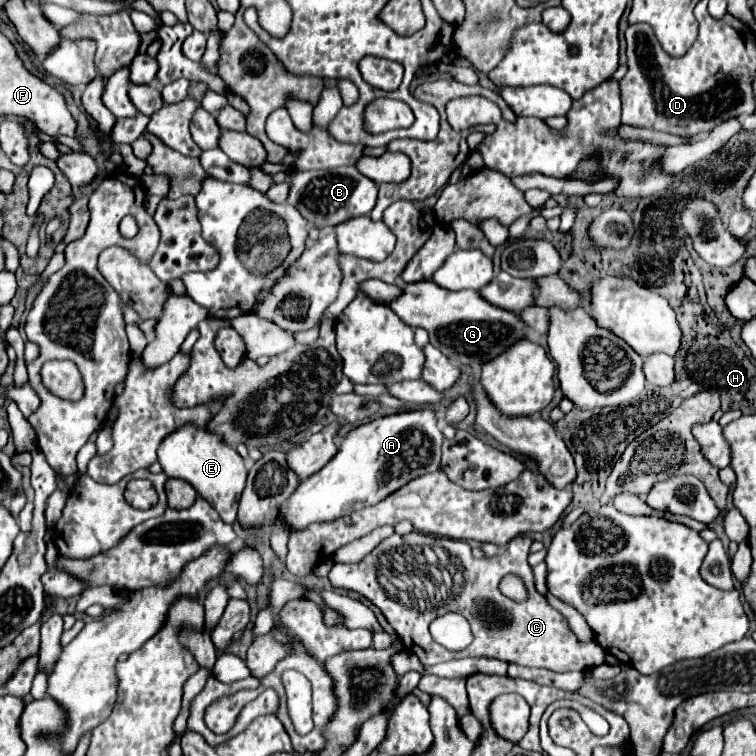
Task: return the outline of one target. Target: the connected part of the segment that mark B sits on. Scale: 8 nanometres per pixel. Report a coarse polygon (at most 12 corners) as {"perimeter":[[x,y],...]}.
{"perimeter":[[356,167],[298,171],[286,203],[312,227],[336,227],[376,205]]}

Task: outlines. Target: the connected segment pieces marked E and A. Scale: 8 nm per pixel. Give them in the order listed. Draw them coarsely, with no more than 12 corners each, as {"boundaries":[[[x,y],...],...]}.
{"boundaries":[[[206,427],[164,437],[158,463],[236,521],[246,469]],[[432,409],[358,425],[298,485],[292,529],[376,505],[440,469]]]}

